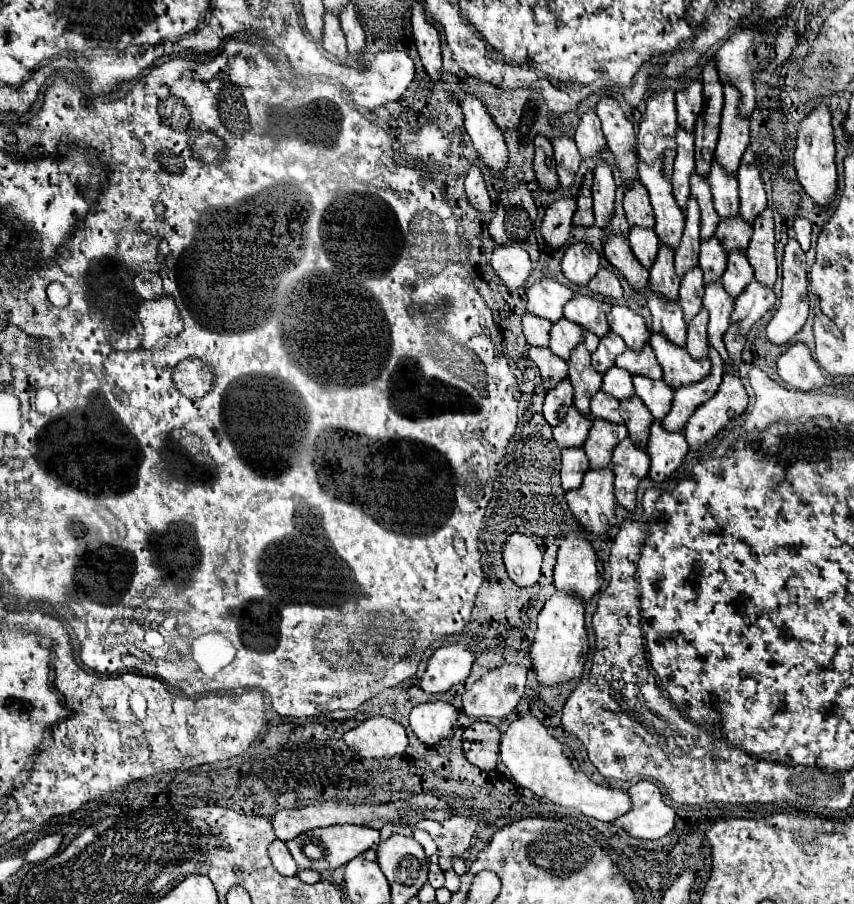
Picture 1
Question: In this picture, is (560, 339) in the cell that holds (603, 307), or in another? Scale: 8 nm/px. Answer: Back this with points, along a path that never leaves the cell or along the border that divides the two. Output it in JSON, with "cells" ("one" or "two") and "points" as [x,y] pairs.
{"cells":"two","points":[[564,317],[576,325],[582,326],[585,330],[592,332],[600,339]]}

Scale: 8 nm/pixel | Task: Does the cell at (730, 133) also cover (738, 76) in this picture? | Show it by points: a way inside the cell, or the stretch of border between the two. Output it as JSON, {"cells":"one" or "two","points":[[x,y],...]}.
{"cells":"two","points":[[722,83],[729,82],[730,85],[735,86],[735,88],[739,91],[739,114],[742,115],[743,118],[750,119]]}

